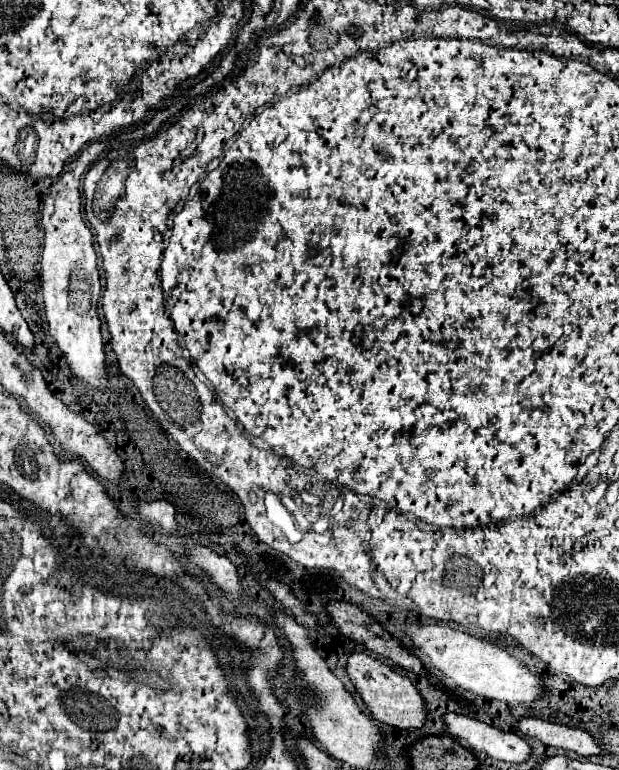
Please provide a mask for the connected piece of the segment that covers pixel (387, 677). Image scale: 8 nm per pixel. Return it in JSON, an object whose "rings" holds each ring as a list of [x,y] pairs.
{"rings":[[[351,653],[347,661],[347,673],[353,681],[357,693],[369,707],[371,715],[387,725],[393,725],[397,729],[419,729],[427,721],[427,705],[417,687],[403,675],[395,673],[389,665],[385,665],[379,659],[373,659],[365,653]]]}

